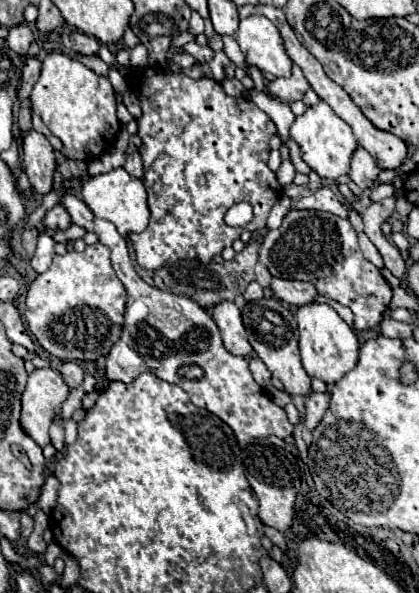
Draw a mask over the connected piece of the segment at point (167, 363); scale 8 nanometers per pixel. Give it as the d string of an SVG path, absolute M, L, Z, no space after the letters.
M64 193L60 203L70 213L72 223L84 227L88 233L96 233L98 241L110 247L112 267L128 291L122 333L106 357L106 377L110 381L132 383L140 373L152 371L160 379L182 387L196 407L202 407L228 423L240 445L248 445L252 439L264 439L270 435L282 439L290 437L294 425L288 421L286 411L272 403L268 393L252 379L246 357L232 355L222 345L220 331L208 311L184 295L166 293L148 285L132 265L126 239L110 221L94 217L80 197Z

